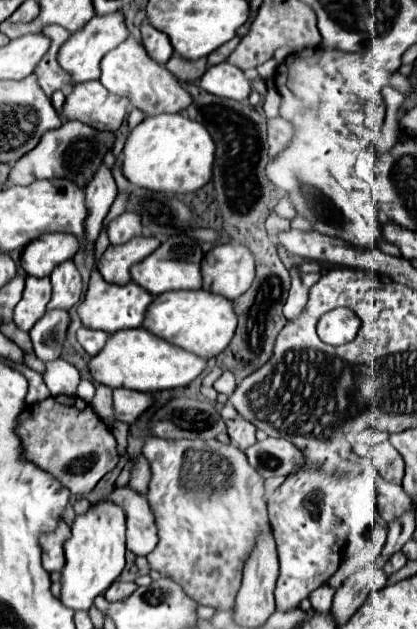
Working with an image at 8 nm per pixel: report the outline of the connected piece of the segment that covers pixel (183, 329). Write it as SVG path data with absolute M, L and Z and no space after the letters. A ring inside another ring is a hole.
M207 290L163 292L153 298L153 304L147 308L143 328L163 340L169 340L173 346L187 348L193 354L201 354L201 358L213 358L231 342L237 328L237 316L231 300Z

